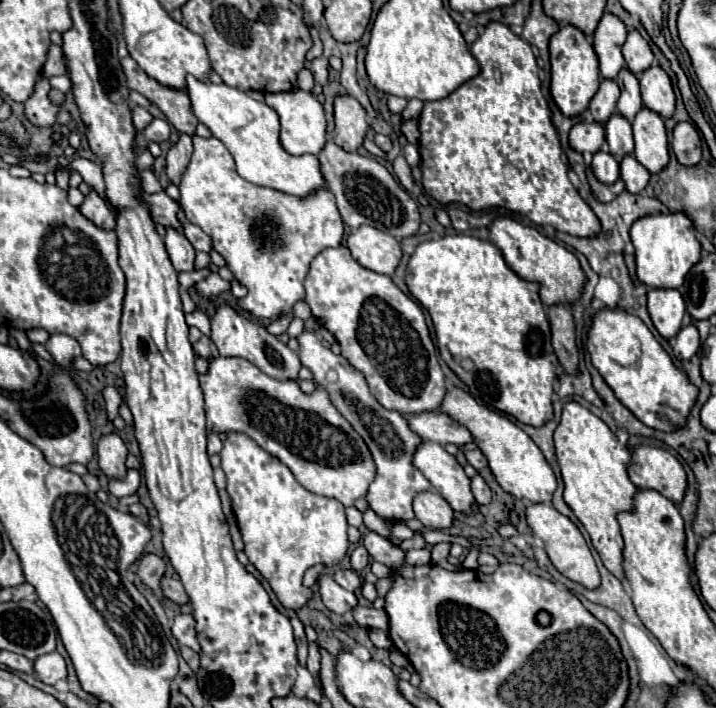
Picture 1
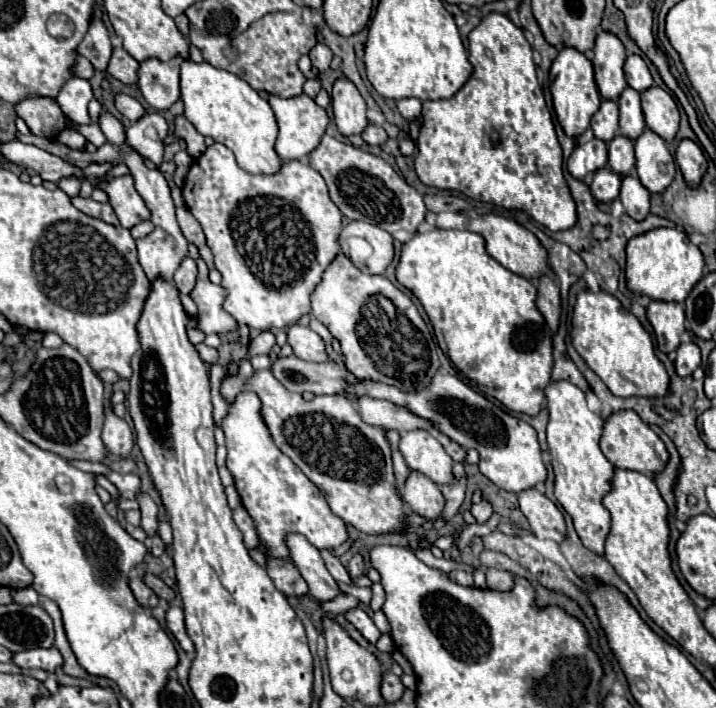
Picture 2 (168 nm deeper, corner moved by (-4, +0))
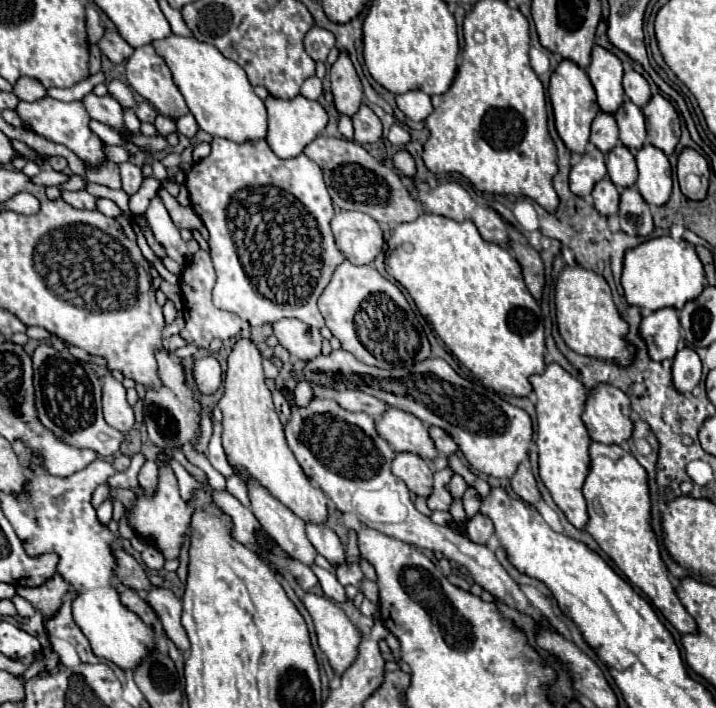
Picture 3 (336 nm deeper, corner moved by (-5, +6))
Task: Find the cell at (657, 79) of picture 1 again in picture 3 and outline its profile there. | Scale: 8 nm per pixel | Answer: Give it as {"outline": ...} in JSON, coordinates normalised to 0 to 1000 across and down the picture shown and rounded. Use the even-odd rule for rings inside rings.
{"outline":[[[918,133],[904,150],[898,150],[895,158],[904,175],[904,201],[937,220],[948,201],[951,181],[951,169],[943,153],[923,133]]]}

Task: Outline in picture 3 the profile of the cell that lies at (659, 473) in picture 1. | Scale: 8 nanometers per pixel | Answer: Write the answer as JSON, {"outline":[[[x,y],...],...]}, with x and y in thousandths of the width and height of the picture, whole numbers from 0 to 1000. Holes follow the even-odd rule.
{"outline":[[[837,542],[820,554],[811,593],[825,621],[842,627],[873,627],[881,616],[876,556],[853,542]]]}

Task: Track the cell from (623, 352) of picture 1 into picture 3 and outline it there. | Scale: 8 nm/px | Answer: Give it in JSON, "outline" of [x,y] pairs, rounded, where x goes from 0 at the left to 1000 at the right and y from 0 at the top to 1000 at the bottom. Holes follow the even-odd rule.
{"outline":[[[786,376],[775,398],[775,444],[784,477],[806,500],[859,511],[881,511],[884,489],[878,489],[873,480],[878,460],[870,455],[870,449],[865,449],[853,421],[853,407],[842,390],[809,376]]]}

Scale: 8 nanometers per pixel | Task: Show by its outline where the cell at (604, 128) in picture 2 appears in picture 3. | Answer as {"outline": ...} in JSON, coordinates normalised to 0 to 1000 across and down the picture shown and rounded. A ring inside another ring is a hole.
{"outline":[[[837,161],[825,178],[825,203],[837,209],[842,218],[851,218],[865,201],[865,184],[859,178],[859,167],[853,161]]]}

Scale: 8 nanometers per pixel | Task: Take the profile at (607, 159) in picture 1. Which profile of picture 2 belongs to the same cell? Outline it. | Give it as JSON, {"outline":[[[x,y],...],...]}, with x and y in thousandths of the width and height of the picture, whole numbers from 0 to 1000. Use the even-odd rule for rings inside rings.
{"outline":[[[849,234],[835,237],[830,243],[830,257],[824,260],[824,268],[832,282],[855,285],[866,271],[866,249],[860,243],[855,243]]]}

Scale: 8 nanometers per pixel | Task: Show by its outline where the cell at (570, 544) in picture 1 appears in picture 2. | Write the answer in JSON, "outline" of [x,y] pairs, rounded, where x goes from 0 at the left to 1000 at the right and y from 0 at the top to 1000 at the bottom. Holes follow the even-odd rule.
{"outline":[[[749,689],[726,695],[723,709],[749,757],[777,763],[779,768],[785,768],[793,760],[788,726],[757,695],[751,695]]]}

